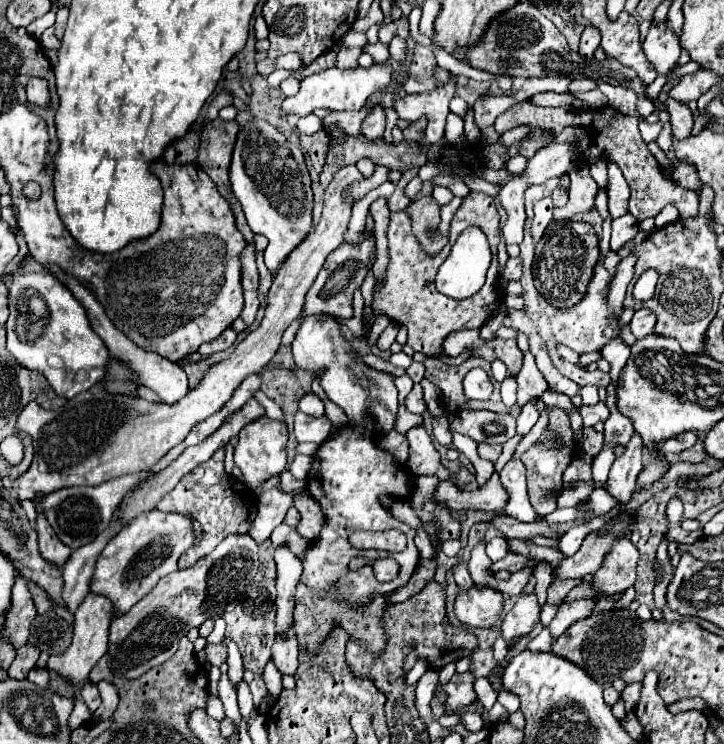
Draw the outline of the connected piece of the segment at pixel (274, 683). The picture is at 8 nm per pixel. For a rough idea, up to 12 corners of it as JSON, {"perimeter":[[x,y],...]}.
{"perimeter":[[273,660],[263,676],[272,706],[283,688],[281,672]]}

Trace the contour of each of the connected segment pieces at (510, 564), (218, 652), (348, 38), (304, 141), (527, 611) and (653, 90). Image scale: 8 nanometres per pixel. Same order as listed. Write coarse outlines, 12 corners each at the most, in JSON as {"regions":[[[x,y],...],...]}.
{"regions":[[[507,554],[490,567],[491,573],[500,570],[517,572],[523,566],[535,566],[537,560]],[[225,644],[205,646],[207,662],[221,666],[227,660]],[[349,30],[339,42],[343,48],[363,48],[367,36]],[[327,130],[313,136],[301,134],[301,146],[321,172],[327,152],[331,136]],[[521,594],[501,622],[505,642],[539,622],[535,594]],[[657,76],[647,84],[647,100],[657,98],[669,76]]]}

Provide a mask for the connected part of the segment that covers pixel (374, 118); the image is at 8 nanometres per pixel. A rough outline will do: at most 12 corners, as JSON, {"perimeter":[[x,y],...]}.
{"perimeter":[[373,106],[363,122],[363,136],[381,138],[387,126],[385,108]]}

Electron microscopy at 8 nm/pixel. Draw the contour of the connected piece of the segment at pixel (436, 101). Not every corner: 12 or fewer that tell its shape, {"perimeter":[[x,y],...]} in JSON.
{"perimeter":[[457,82],[395,102],[403,120],[427,116],[427,146],[443,140]]}

